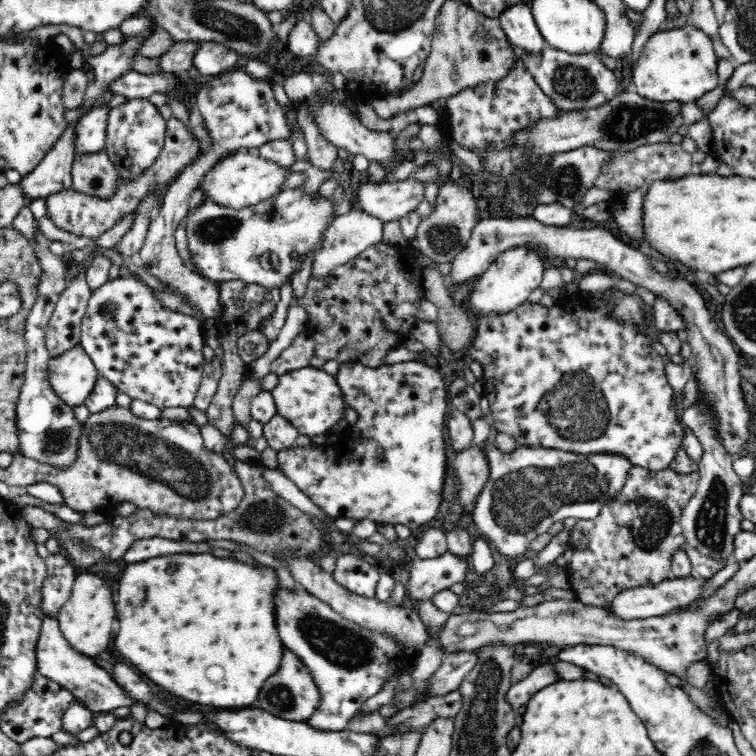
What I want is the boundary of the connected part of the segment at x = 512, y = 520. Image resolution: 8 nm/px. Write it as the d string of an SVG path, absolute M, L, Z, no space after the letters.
M495 445L485 446L490 462L491 474L476 502L468 510L470 526L474 537L483 536L506 556L531 556L527 544L538 534L546 534L548 528L566 518L593 520L601 508L620 490L632 465L620 455L584 455L562 450L546 450L517 446L513 454L503 454Z

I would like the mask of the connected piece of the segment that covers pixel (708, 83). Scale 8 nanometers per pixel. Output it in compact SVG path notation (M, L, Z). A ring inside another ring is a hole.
M690 24L681 29L654 33L646 40L638 59L630 69L630 78L636 93L658 102L694 102L704 92L718 85L717 58L714 55L711 38L703 30Z

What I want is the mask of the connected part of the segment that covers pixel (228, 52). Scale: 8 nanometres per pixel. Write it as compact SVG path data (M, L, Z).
M201 42L200 49L194 57L194 66L204 74L217 76L236 69L238 54L220 42Z

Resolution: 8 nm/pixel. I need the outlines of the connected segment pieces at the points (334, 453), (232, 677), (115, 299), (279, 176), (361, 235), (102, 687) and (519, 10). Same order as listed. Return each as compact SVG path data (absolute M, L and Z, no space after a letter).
M422 360L408 362L400 362L400 364L392 364L392 366L382 366L376 368L366 368L361 364L340 364L339 373L336 376L338 385L341 387L347 405L350 409L356 410L360 419L354 426L350 426L347 433L339 435L340 441L334 443L327 443L323 446L310 447L308 449L293 447L289 450L282 450L278 453L279 465L277 469L290 477L310 500L317 504L326 514L333 519L347 518L347 519L367 519L377 525L398 523L406 525L408 529L418 529L425 526L432 519L438 516L438 510L442 506L442 496L444 497L444 490L446 482L450 482L451 474L451 456L446 451L446 436L444 436L444 419L448 418L450 405L447 388L444 386L442 376L432 370L432 367L426 366Z
M168 554L156 558L148 558L142 562L127 563L118 580L118 600L115 602L116 622L118 622L118 632L112 638L114 648L118 654L122 654L124 660L128 660L132 666L136 666L142 674L146 674L154 684L166 688L168 692L182 696L190 702L204 704L204 706L248 706L256 700L258 690L272 672L276 672L278 664L282 662L282 642L274 620L274 607L271 602L271 594L278 586L277 573L269 567L269 570L260 571L240 561L232 559L222 559L211 554Z
M115 275L109 281L93 290L87 309L81 322L79 344L97 368L100 377L104 377L121 393L132 400L154 404L162 410L166 408L189 408L197 398L204 356L202 346L205 343L204 325L190 315L171 311L162 307L150 290L139 278L122 279Z
M234 152L218 159L204 174L200 180L200 191L204 203L214 203L224 208L242 210L248 206L254 206L278 193L278 188L285 180L286 167L278 166L262 157L254 157L248 154Z
M354 208L345 209L329 224L323 236L323 247L314 255L312 275L321 277L329 273L334 266L348 262L351 258L356 258L365 250L383 241L384 221L374 216L368 216Z
M44 618L38 640L35 642L35 657L39 675L67 688L76 701L86 703L96 714L107 713L119 706L128 707L132 703L138 703L125 696L125 692L112 680L106 670L94 662L93 657L84 655L68 644L56 618Z
M516 3L505 8L497 19L510 44L534 54L546 47L528 3Z

